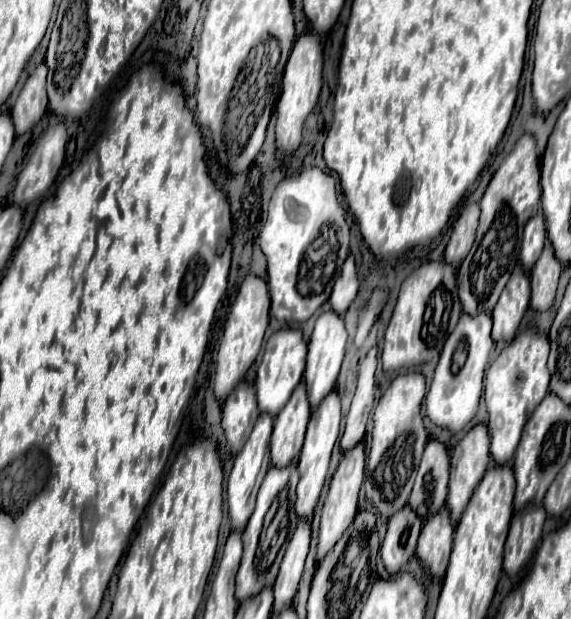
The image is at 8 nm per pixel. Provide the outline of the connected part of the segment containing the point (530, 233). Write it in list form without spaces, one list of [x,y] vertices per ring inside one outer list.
[[[538,211],[538,215],[532,217],[524,229],[524,239],[520,249],[520,263],[524,271],[530,271],[534,267],[544,245],[546,245],[546,225],[544,225],[542,213]]]

